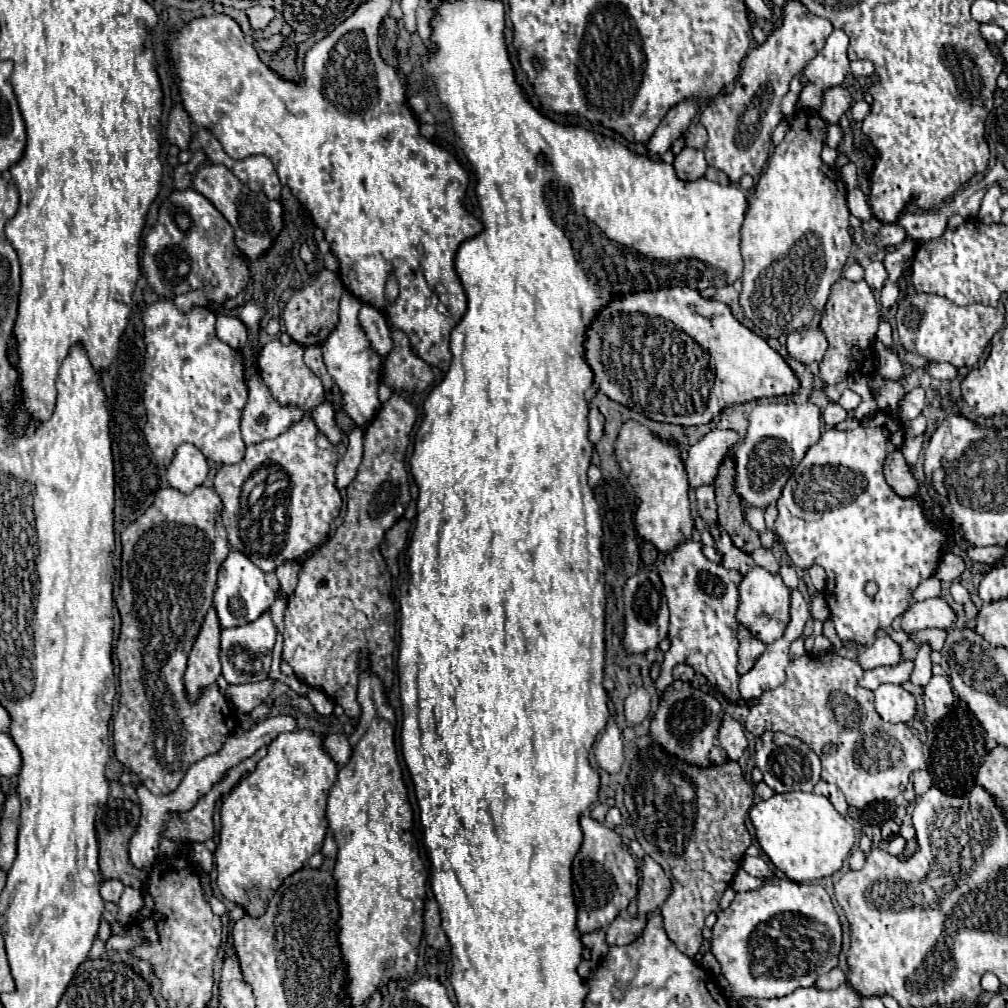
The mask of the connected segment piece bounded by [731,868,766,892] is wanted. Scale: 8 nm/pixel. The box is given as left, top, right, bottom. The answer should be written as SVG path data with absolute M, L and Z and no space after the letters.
M740 868L734 876L731 887L736 892L746 892L761 887L764 884L764 881L766 881L766 879L752 877Z

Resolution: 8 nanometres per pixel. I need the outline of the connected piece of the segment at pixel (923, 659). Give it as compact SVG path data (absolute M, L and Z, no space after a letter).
M924 645L918 649L918 655L914 659L914 673L910 675L910 683L912 685L918 685L918 687L926 687L932 673L932 663L930 663L930 649Z

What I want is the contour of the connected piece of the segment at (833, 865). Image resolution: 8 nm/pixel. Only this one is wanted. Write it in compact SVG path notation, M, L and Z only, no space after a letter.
M776 793L770 799L756 803L750 809L750 819L752 825L756 825L756 837L762 851L788 879L796 883L816 881L840 871L856 841L854 827L826 797L814 793Z

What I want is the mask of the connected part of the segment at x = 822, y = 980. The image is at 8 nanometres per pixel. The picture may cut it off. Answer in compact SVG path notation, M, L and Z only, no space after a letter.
M832 969L830 973L818 977L818 981L814 983L814 987L816 987L816 989L836 989L836 987L842 985L842 983L846 983L844 973L842 973L840 969Z

